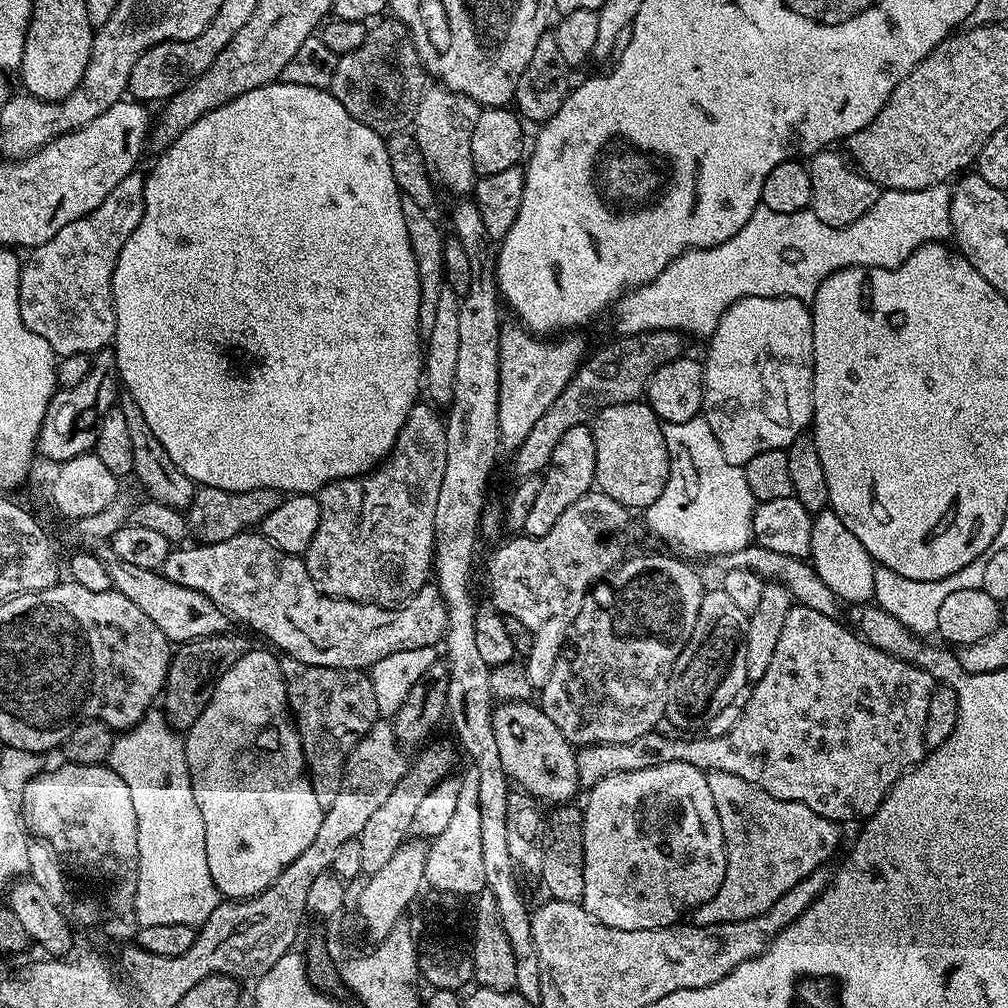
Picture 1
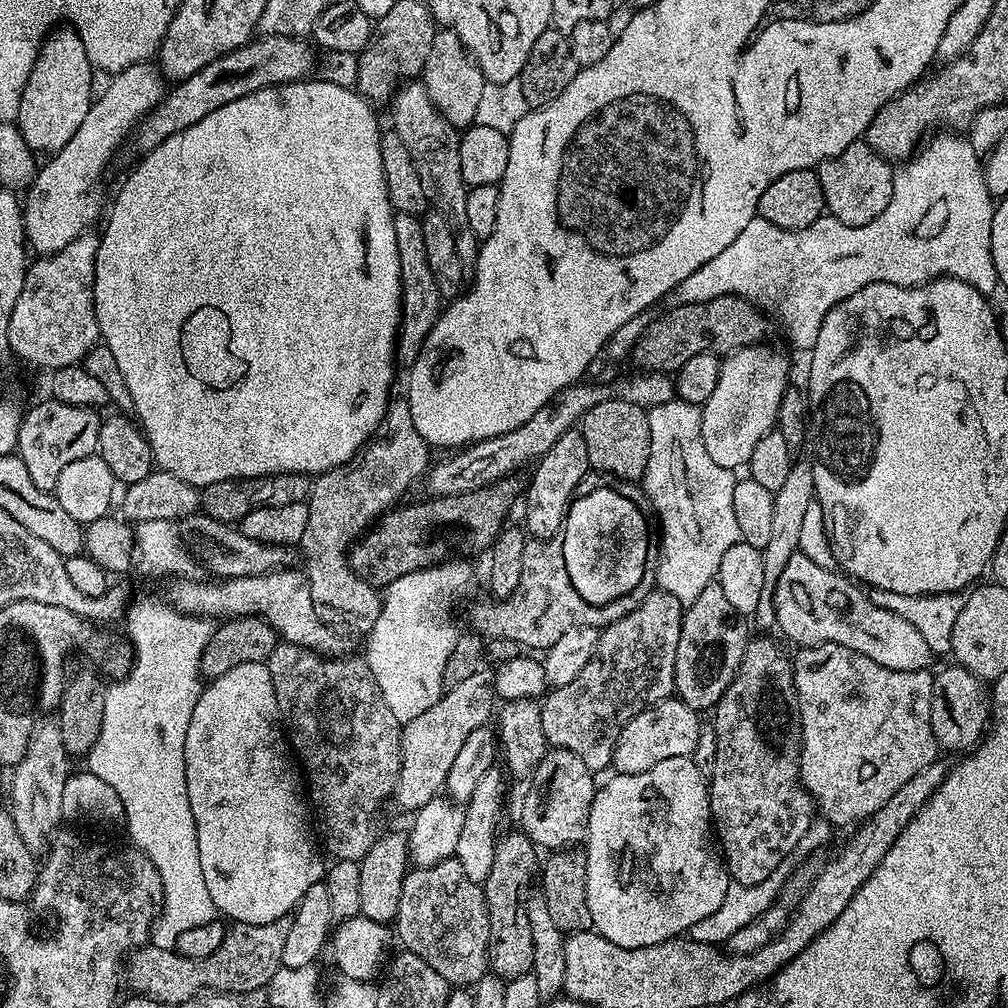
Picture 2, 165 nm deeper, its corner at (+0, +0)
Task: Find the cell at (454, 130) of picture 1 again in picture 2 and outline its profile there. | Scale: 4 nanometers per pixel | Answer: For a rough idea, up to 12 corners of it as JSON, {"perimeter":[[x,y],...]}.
{"perimeter":[[437,31],[422,82],[442,118],[475,121],[486,81],[458,34]]}

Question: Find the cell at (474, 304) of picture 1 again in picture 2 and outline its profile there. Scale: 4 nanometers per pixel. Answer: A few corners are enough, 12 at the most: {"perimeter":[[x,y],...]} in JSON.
{"perimeter":[[423,82],[390,101],[391,131],[431,211],[450,222],[465,281],[480,244],[466,222],[460,132]]}

